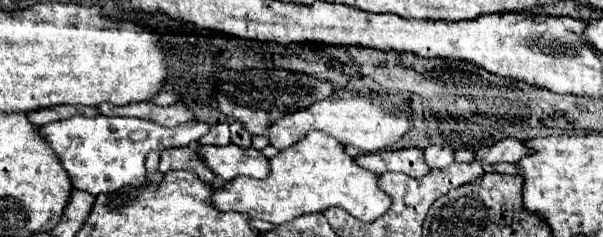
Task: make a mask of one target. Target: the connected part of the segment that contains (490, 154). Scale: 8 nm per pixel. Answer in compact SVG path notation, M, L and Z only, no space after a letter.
M503 139L497 141L491 147L481 147L473 151L475 159L483 163L499 163L499 161L507 161L507 163L517 163L517 159L529 155L529 149L523 145L523 141L517 139Z

